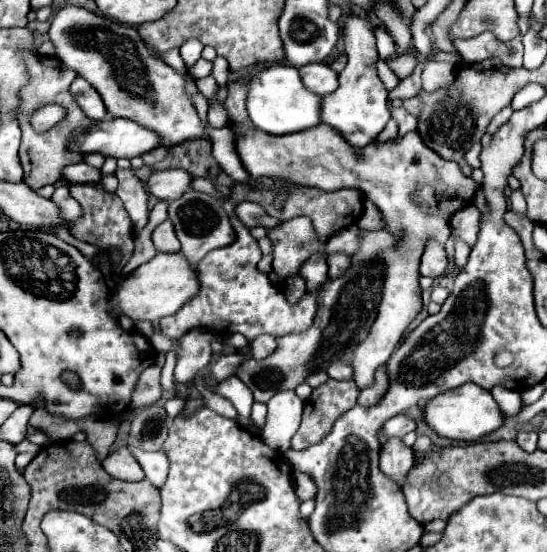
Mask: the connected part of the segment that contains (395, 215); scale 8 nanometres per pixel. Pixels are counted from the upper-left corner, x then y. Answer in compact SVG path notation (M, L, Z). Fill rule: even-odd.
M319 124L313 126L311 130L301 130L299 134L287 134L283 138L279 136L271 136L265 134L261 130L247 130L245 134L237 134L235 138L235 150L243 162L243 168L249 172L249 176L259 178L259 176L275 176L275 178L285 178L291 180L295 184L305 184L305 186L317 186L321 190L339 190L339 188L357 188L361 192L365 192L365 196L381 210L385 222L387 222L387 230L393 234L403 234L401 242L397 242L397 246L393 246L391 250L387 250L383 254L385 260L385 284L383 284L383 296L381 296L381 304L379 304L379 314L375 324L371 326L369 336L353 350L353 380L357 384L359 390L371 386L371 382L375 380L375 372L379 366L387 364L387 360L391 358L395 346L399 344L399 340L403 338L409 322L419 314L421 310L421 286L419 286L419 258L423 254L423 246L429 238L439 240L441 244L445 244L445 240L451 236L449 224L447 220L451 218L451 214L455 214L455 210L459 210L461 206L467 206L473 200L475 190L479 188L471 178L467 178L459 166L451 160L441 158L439 154L431 152L423 140L419 138L419 132L409 132L405 134L401 140L395 142L371 142L365 148L353 148L349 146L343 136L339 132L335 132L331 126L327 124Z

